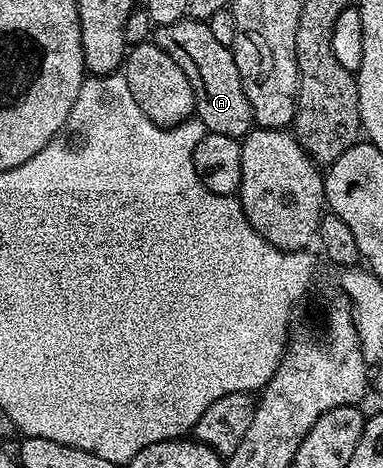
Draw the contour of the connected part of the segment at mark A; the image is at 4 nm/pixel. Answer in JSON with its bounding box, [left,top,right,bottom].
[154,18,254,138]

